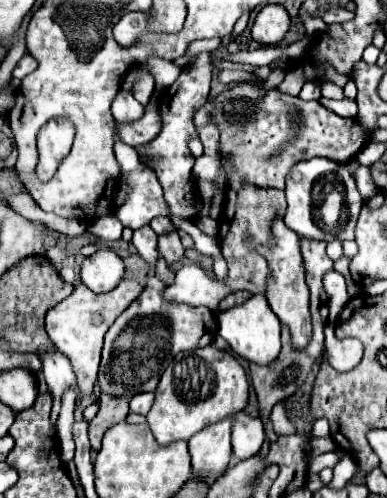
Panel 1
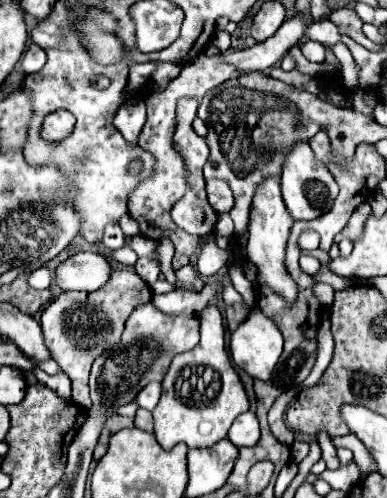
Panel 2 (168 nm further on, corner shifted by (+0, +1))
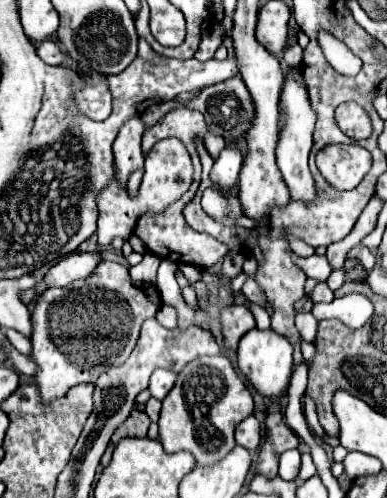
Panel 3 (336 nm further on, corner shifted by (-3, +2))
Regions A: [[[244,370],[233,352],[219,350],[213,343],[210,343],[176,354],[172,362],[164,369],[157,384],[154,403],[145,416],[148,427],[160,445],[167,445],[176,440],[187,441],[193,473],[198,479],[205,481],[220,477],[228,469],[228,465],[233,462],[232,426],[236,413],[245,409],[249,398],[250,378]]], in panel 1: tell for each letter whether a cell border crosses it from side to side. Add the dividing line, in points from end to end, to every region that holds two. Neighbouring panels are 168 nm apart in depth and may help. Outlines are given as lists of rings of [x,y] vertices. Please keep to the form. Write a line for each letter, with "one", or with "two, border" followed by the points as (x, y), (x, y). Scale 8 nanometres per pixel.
A: two, border (235, 413), (230, 413), (203, 427), (187, 441)

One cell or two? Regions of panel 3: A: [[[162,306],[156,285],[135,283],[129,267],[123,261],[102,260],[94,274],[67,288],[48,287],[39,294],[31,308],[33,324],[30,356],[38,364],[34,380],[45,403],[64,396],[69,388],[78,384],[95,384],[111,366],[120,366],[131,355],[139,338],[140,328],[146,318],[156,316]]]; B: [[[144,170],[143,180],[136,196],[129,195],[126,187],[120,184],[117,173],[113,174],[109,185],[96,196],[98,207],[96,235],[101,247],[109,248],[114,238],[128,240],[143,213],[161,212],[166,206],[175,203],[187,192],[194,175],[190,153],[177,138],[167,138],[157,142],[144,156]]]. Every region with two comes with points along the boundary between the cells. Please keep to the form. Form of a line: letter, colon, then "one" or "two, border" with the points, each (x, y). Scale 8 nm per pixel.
A: one
B: one

